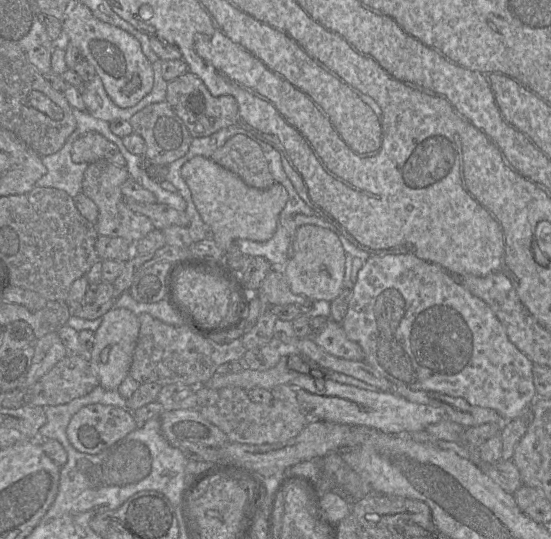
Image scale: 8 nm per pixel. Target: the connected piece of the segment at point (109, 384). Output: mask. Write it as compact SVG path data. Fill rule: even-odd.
M112 308L102 317L102 322L94 332L94 344L89 352L90 366L106 390L116 390L129 375L133 353L140 330L138 316L126 308Z

